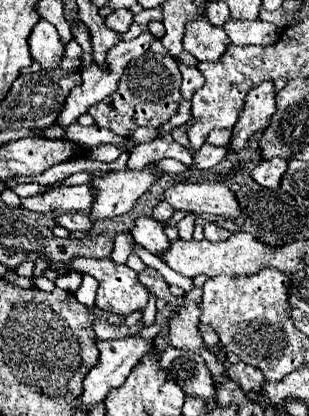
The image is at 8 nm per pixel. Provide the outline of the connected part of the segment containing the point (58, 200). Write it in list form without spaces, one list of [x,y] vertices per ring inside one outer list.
[[[82,184],[82,186],[70,186],[70,188],[54,188],[46,194],[22,198],[22,206],[32,210],[32,212],[84,212],[92,204],[92,186]]]

